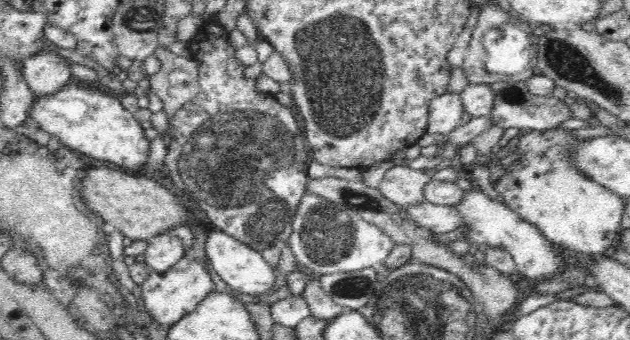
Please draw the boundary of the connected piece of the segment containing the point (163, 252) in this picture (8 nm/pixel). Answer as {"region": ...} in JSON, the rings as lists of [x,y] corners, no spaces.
{"region":[[[164,232],[147,241],[145,262],[152,271],[167,272],[185,256],[182,240],[174,233]]]}

